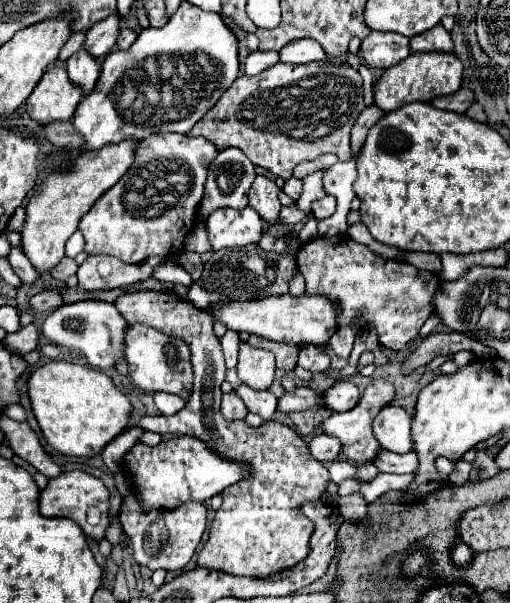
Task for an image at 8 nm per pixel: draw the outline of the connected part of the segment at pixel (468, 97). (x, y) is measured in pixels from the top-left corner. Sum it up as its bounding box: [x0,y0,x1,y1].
[431,89,475,113]

